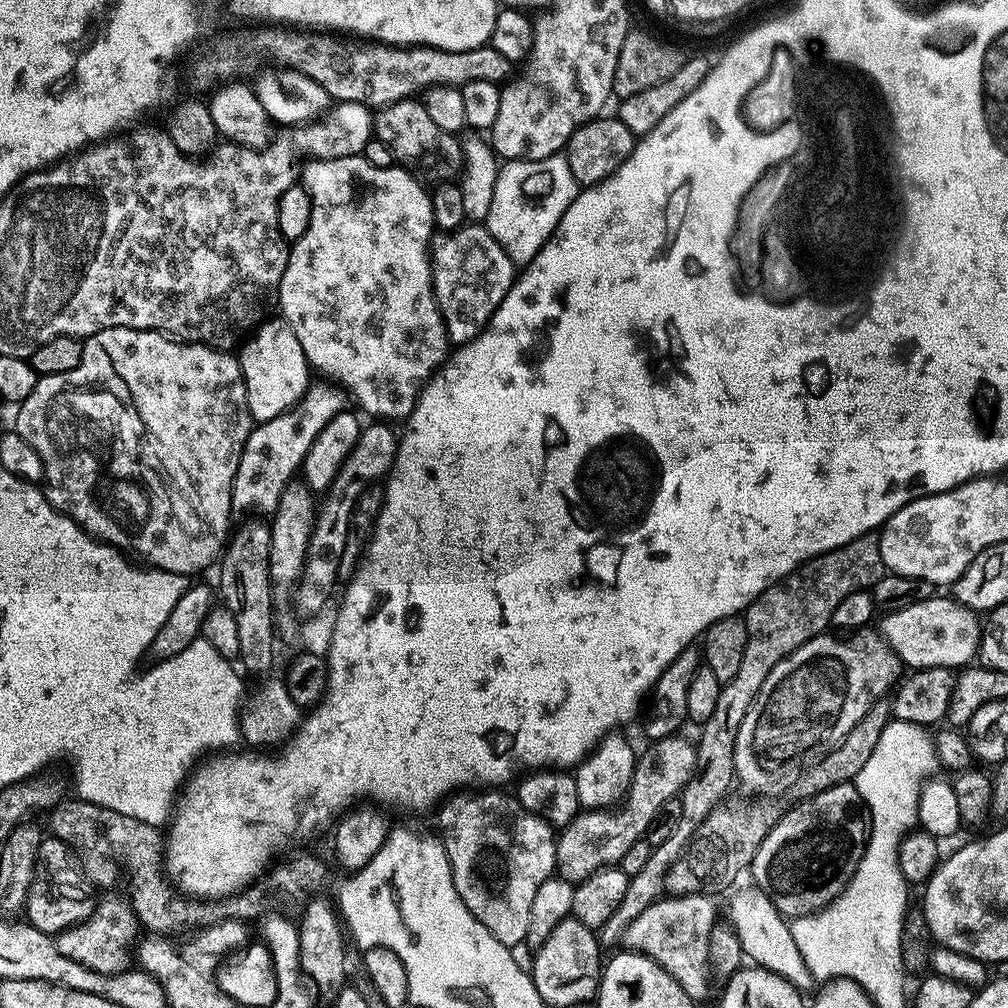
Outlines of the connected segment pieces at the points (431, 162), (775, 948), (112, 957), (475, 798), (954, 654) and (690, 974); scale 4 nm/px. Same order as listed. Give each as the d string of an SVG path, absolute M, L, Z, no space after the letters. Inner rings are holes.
M409 98L388 104L375 113L372 122L375 139L390 146L393 161L401 168L407 168L421 181L452 182L461 175L463 150L461 141L455 135L438 127L426 114L426 106L419 99Z
M755 886L747 887L741 892L731 893L732 901L728 904L728 917L726 917L727 923L741 943L743 955L753 965L786 978L798 989L807 990L808 987L813 987L814 981L810 970L806 962L802 962L802 954L798 954L798 946L794 946L789 921L774 906L774 902L770 902L765 892L761 892Z
M112 896L93 907L90 915L81 924L75 924L64 932L55 933L54 939L61 954L66 958L74 958L82 966L94 970L98 974L114 976L119 972L127 972L133 967L132 947L136 944L136 935L142 931L142 925L136 912L127 899L119 900Z
M480 790L475 794L453 795L439 809L440 828L444 831L443 846L452 864L454 886L462 902L466 902L466 910L470 910L470 914L474 914L474 918L478 918L478 922L482 922L482 926L498 938L498 942L515 949L516 944L523 945L527 941L530 909L538 886L542 886L542 882L549 880L556 872L557 837L547 820L527 812L515 795L503 796L502 793L500 790Z
M934 594L914 602L897 612L887 613L880 624L879 635L898 654L901 665L909 669L963 669L977 659L980 651L982 620L972 609L960 604L951 595Z
M704 894L658 899L646 906L646 910L642 910L642 914L626 926L622 935L622 944L627 951L640 952L658 962L658 966L662 966L662 970L666 970L666 974L670 974L670 978L686 990L688 997L697 1002L703 1001L708 992L710 971L707 947L711 928L718 922L716 908L708 900L711 899Z

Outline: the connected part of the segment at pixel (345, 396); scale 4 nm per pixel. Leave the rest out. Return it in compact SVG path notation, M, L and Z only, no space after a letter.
M328 378L316 379L309 383L304 397L293 408L278 414L278 418L259 421L253 427L238 462L238 474L234 474L233 509L257 508L265 514L275 512L282 490L286 490L288 483L301 471L310 446L314 446L314 438L326 430L330 418L349 411L350 396L340 384Z

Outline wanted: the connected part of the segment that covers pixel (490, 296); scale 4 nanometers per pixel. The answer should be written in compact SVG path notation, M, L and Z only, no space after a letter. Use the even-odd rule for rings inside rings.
M468 222L433 235L430 245L432 292L444 319L448 339L459 346L470 342L490 322L494 310L506 298L518 272L483 223Z

